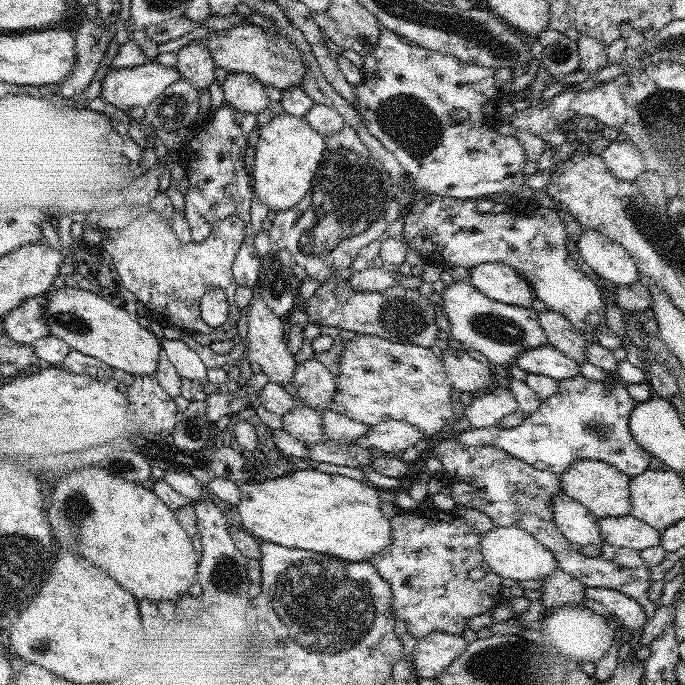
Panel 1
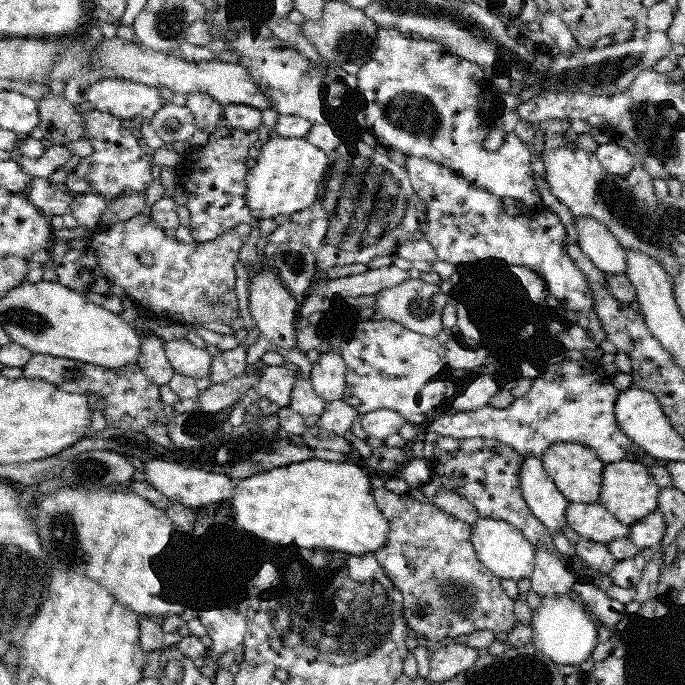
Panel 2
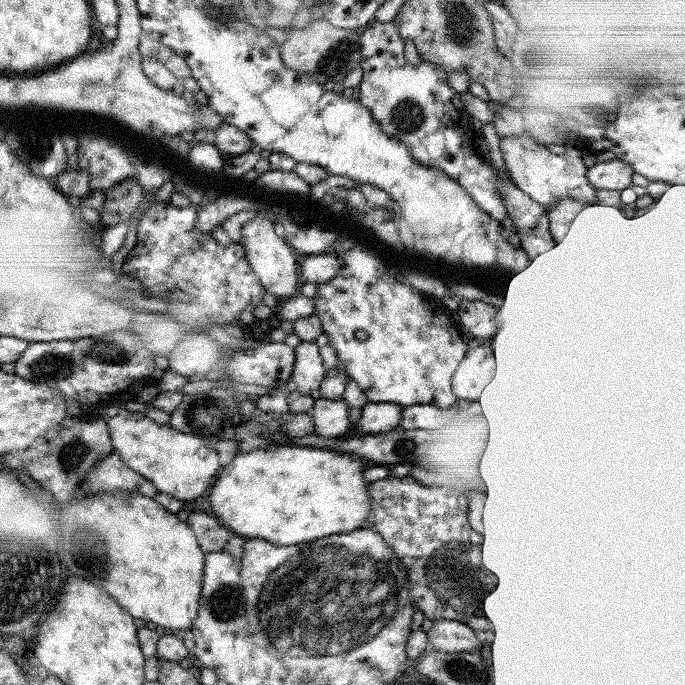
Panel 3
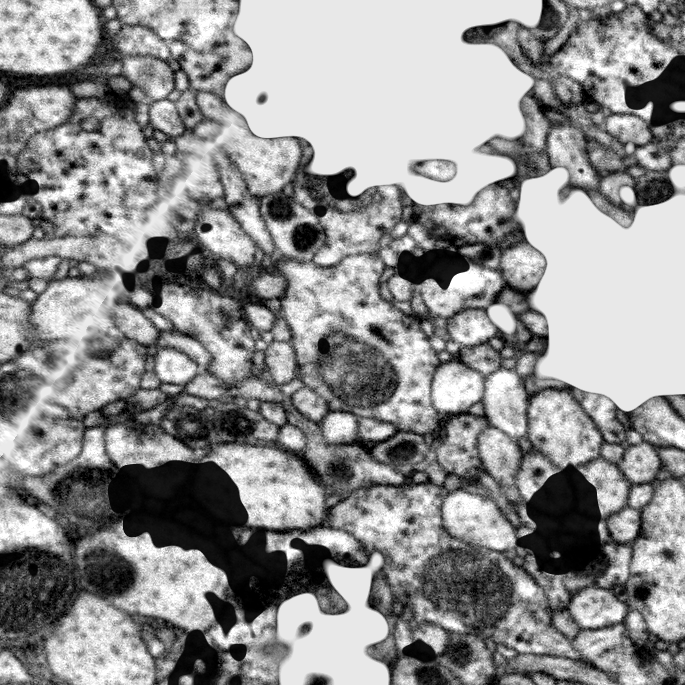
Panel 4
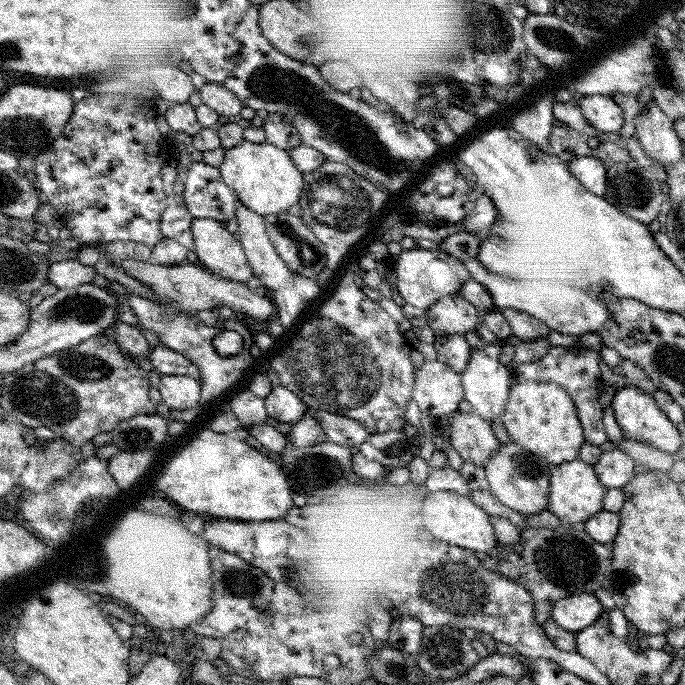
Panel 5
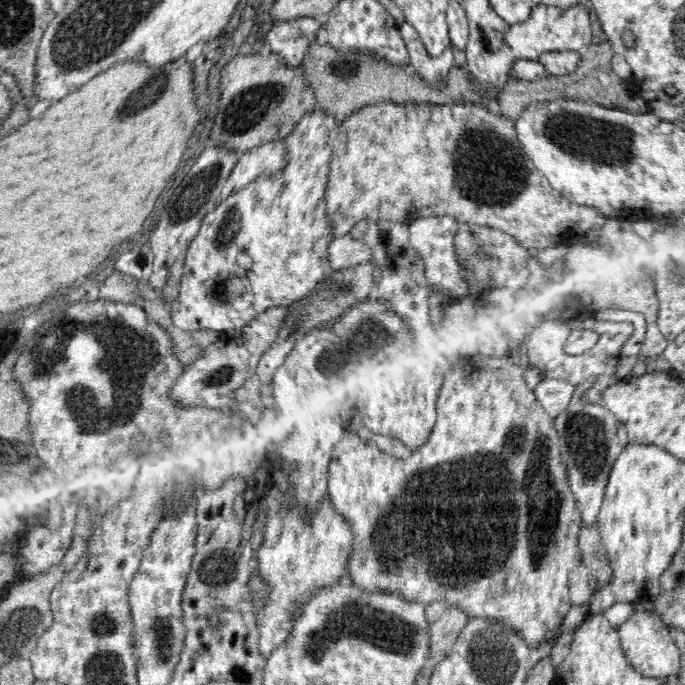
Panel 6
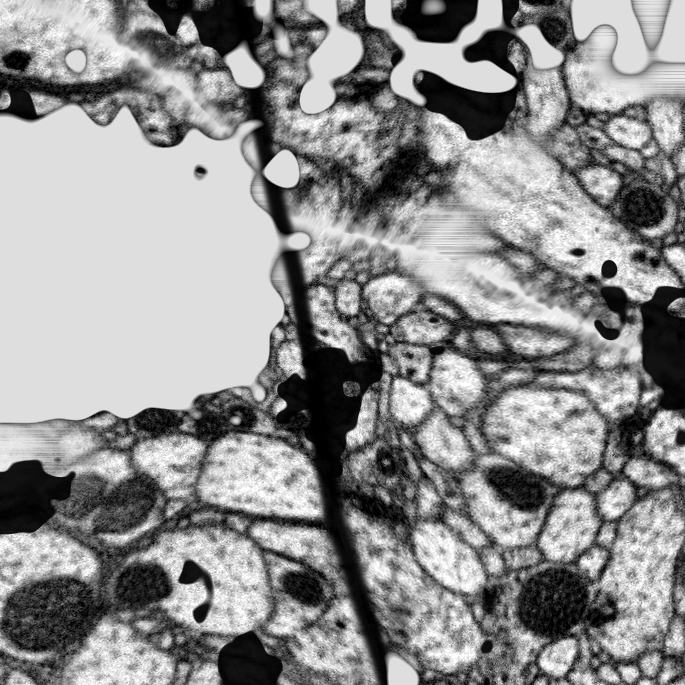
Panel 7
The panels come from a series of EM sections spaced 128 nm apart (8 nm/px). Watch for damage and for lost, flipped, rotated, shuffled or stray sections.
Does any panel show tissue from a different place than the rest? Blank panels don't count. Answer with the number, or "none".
6

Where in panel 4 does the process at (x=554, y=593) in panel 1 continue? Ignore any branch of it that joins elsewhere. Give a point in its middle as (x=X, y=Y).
(x=500, y=456)

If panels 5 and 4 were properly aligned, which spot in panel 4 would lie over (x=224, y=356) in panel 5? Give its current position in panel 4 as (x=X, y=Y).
(x=216, y=330)

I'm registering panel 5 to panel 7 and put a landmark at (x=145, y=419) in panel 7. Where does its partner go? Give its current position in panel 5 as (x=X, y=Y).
(x=115, y=437)

